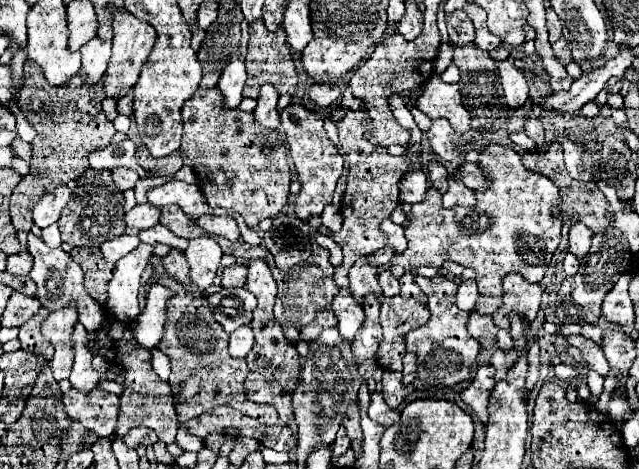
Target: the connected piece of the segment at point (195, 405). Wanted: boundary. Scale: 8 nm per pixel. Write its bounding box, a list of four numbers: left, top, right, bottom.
[151,256,277,424]

